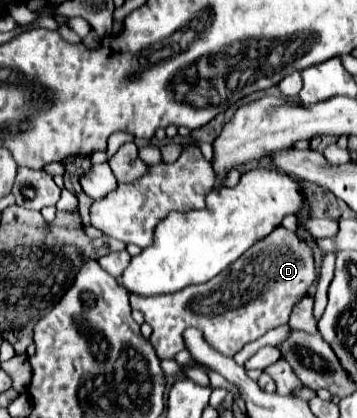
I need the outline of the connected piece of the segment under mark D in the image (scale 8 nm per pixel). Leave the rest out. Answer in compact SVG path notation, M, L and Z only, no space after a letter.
M278 226L270 236L266 236L266 240L254 244L242 260L236 260L214 280L160 296L130 294L130 306L140 310L144 314L144 322L152 326L150 342L158 358L174 358L184 350L182 332L190 326L202 330L206 340L218 352L234 356L248 342L264 336L268 330L288 324L290 310L302 296L306 296L314 280L316 268L308 244L298 240L296 232L288 232Z

